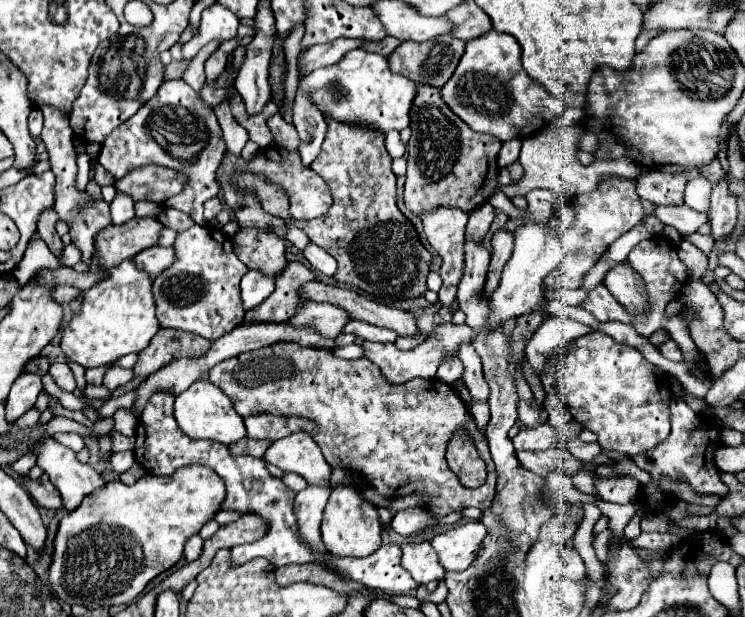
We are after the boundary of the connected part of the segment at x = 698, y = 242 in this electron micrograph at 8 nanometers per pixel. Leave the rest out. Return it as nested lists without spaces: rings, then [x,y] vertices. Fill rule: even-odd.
[[[695,232],[685,237],[685,239],[690,240],[690,242],[696,245],[707,256],[709,256],[715,244],[714,239],[710,233],[702,235],[698,232]]]

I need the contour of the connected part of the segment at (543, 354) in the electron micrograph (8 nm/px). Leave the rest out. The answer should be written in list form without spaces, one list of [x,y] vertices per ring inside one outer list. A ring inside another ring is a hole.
[[[554,316],[548,318],[548,322],[542,324],[536,330],[536,334],[530,338],[530,342],[526,344],[526,356],[528,356],[528,362],[534,370],[534,374],[540,376],[540,372],[546,366],[544,358],[550,358],[554,350],[558,350],[566,342],[586,336],[594,330],[596,328],[584,326],[584,324],[570,320],[570,318],[554,318]]]

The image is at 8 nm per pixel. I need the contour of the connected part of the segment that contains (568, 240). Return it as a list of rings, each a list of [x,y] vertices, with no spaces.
[[[602,178],[594,192],[576,196],[574,210],[576,218],[570,226],[556,226],[550,222],[550,228],[566,244],[566,256],[552,270],[552,274],[546,276],[544,280],[546,288],[570,288],[570,290],[580,288],[584,284],[586,272],[602,258],[606,248],[624,232],[642,224],[646,218],[640,198],[636,194],[636,180],[626,178]]]

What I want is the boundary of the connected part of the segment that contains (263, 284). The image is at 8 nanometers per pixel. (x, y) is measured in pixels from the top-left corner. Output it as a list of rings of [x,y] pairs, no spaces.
[[[248,270],[246,276],[242,278],[240,288],[242,288],[244,312],[250,312],[274,292],[274,282],[272,282],[272,278],[266,278],[258,270]]]

